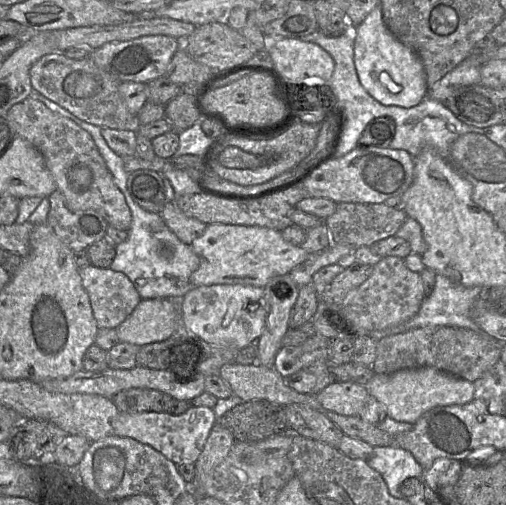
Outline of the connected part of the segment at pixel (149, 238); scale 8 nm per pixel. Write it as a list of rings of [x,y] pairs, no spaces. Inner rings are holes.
[[[35,89],[32,90],[30,97],[44,103],[51,111],[71,119],[92,136],[101,156],[113,176],[114,183],[125,197],[126,203],[132,214],[132,223],[128,230],[127,239],[115,247],[116,255],[110,268],[114,271],[125,274],[134,284],[143,300],[167,298],[180,301],[191,288],[190,277],[200,265],[200,259],[193,251],[192,246],[183,243],[170,230],[160,213],[147,211],[132,199],[127,189],[128,172],[124,167],[123,158],[109,147],[101,134],[101,128],[99,126],[78,118]]]

